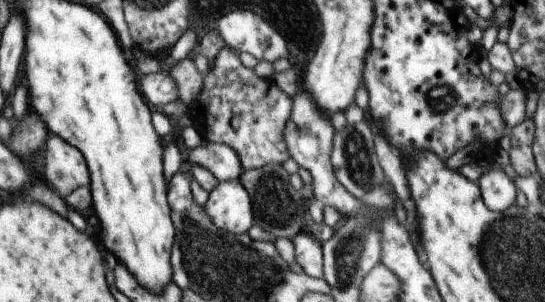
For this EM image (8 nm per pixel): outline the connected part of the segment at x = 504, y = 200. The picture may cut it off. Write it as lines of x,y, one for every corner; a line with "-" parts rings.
488,166
478,184
482,200
490,210
500,212
514,206
517,187
504,172
491,170

